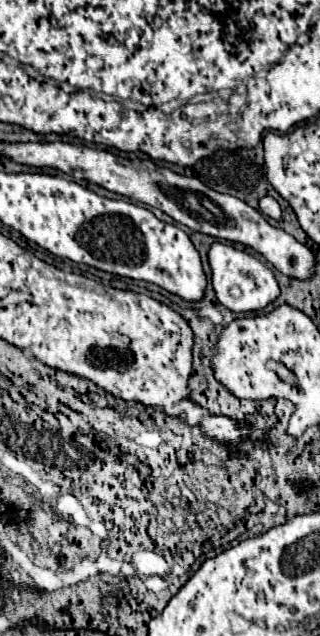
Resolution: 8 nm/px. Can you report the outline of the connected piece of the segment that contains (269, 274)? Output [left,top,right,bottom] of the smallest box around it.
[209,243,281,313]

